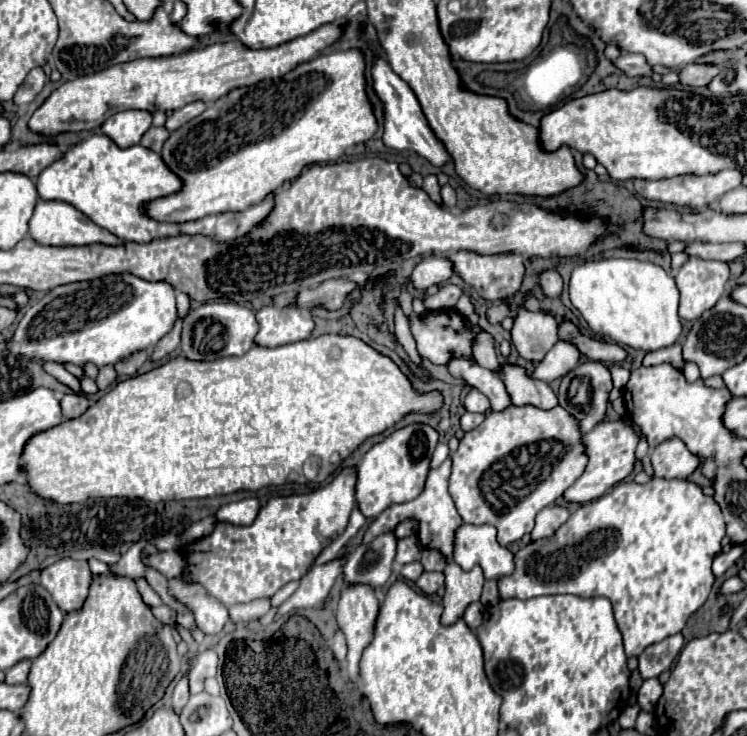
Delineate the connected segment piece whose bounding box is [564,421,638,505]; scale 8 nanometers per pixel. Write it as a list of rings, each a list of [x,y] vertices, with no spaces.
[[[604,421],[604,423],[596,425],[590,433],[586,433],[582,437],[582,447],[584,447],[584,453],[588,455],[586,471],[570,489],[566,489],[564,499],[568,503],[584,505],[584,503],[590,503],[590,501],[602,497],[608,489],[612,489],[616,483],[620,483],[624,477],[628,477],[632,473],[634,463],[636,463],[636,457],[634,457],[636,445],[638,445],[638,433],[634,427],[628,427],[622,421],[614,421],[614,423]]]

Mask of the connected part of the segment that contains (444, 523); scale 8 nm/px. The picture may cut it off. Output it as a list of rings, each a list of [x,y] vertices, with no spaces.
[[[446,459],[440,467],[436,469],[430,469],[428,473],[428,481],[426,481],[426,487],[424,491],[408,501],[408,503],[402,503],[402,505],[392,505],[388,507],[384,513],[380,513],[372,525],[366,529],[364,537],[362,537],[362,543],[370,543],[374,537],[382,535],[382,533],[394,533],[394,529],[398,527],[398,523],[406,521],[406,519],[412,519],[418,523],[418,541],[424,549],[436,549],[444,555],[446,561],[452,561],[452,553],[454,553],[454,533],[458,529],[458,525],[462,525],[462,517],[458,515],[456,507],[454,507],[454,501],[448,493],[448,479],[450,479],[450,459]]]

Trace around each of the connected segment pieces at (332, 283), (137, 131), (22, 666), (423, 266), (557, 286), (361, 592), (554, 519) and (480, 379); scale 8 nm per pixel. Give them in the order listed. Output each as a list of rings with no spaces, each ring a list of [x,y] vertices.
[[[330,279],[330,281],[324,281],[318,287],[302,289],[300,295],[298,295],[298,305],[300,307],[322,305],[326,309],[338,309],[338,307],[342,307],[346,295],[354,287],[356,287],[354,281],[348,281],[348,279]]]
[[[130,109],[130,111],[114,113],[112,117],[108,117],[102,123],[100,129],[118,147],[126,149],[130,145],[138,145],[140,143],[140,137],[148,131],[150,125],[152,125],[152,113],[138,111],[138,109]]]
[[[20,661],[20,663],[16,663],[14,667],[10,667],[8,671],[6,671],[6,679],[4,679],[4,683],[8,683],[8,685],[18,685],[18,683],[24,683],[26,681],[26,675],[28,675],[28,671],[30,671],[30,661]]]
[[[430,255],[430,257],[424,257],[414,273],[412,273],[412,283],[416,289],[422,289],[426,291],[430,285],[440,285],[440,283],[446,283],[454,273],[454,265],[448,257],[442,257],[442,255]]]
[[[542,271],[538,275],[540,285],[542,285],[542,293],[546,297],[558,297],[562,291],[562,277],[558,271]]]
[[[368,585],[344,587],[338,603],[338,627],[348,641],[348,677],[350,681],[360,679],[360,657],[366,645],[372,641],[376,617],[380,611],[378,597]]]
[[[550,505],[546,509],[542,509],[536,517],[536,525],[530,533],[532,541],[538,541],[538,539],[546,539],[546,537],[552,537],[560,525],[564,525],[568,521],[570,513],[566,507],[558,507],[558,505]]]
[[[452,359],[448,363],[448,371],[454,377],[464,379],[470,387],[482,391],[488,397],[492,411],[502,411],[510,407],[510,395],[506,393],[506,385],[502,385],[502,381],[492,371],[480,367],[476,361]]]

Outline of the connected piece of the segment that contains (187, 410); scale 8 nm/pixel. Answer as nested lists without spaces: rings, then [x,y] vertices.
[[[326,333],[320,337],[312,337],[306,341],[282,345],[282,347],[260,347],[254,345],[246,355],[242,357],[226,357],[216,361],[188,361],[188,359],[172,359],[150,373],[132,377],[128,381],[118,383],[114,389],[102,395],[100,401],[90,405],[90,409],[72,421],[64,421],[62,425],[48,429],[44,433],[34,435],[22,453],[22,465],[24,475],[28,477],[28,483],[36,495],[42,499],[50,499],[56,503],[78,503],[86,499],[98,499],[98,497],[130,497],[130,499],[144,499],[144,501],[172,501],[172,499],[200,499],[200,497],[216,497],[216,495],[228,495],[234,491],[258,491],[268,485],[284,485],[284,483],[304,483],[302,465],[308,457],[316,455],[322,459],[318,481],[324,481],[328,475],[334,473],[334,465],[330,463],[332,453],[340,453],[342,459],[350,457],[366,439],[374,435],[382,435],[386,429],[392,429],[398,421],[402,421],[410,413],[436,413],[444,405],[444,397],[440,391],[428,391],[420,393],[412,387],[410,379],[398,369],[398,365],[378,353],[374,347],[364,343],[358,337],[352,335],[336,335]]]

